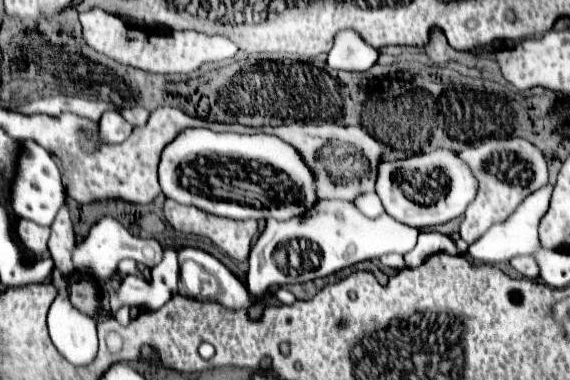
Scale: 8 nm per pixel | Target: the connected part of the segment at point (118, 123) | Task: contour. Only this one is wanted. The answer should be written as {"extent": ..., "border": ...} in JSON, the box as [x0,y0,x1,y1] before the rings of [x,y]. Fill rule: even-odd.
{"extent":[99,112,131,144],"border":[[[105,112],[99,120],[99,138],[103,144],[119,144],[131,134],[131,124],[117,112]]]}

